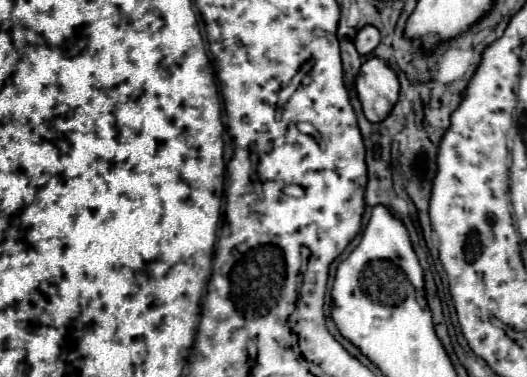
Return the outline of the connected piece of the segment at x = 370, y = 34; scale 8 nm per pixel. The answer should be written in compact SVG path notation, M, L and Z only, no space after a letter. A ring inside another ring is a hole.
M370 24L364 26L364 28L360 28L358 34L356 34L356 40L354 40L356 50L358 50L362 56L372 54L374 48L378 46L378 42L380 42L380 32L378 32L378 28L374 28L374 26L370 26Z

